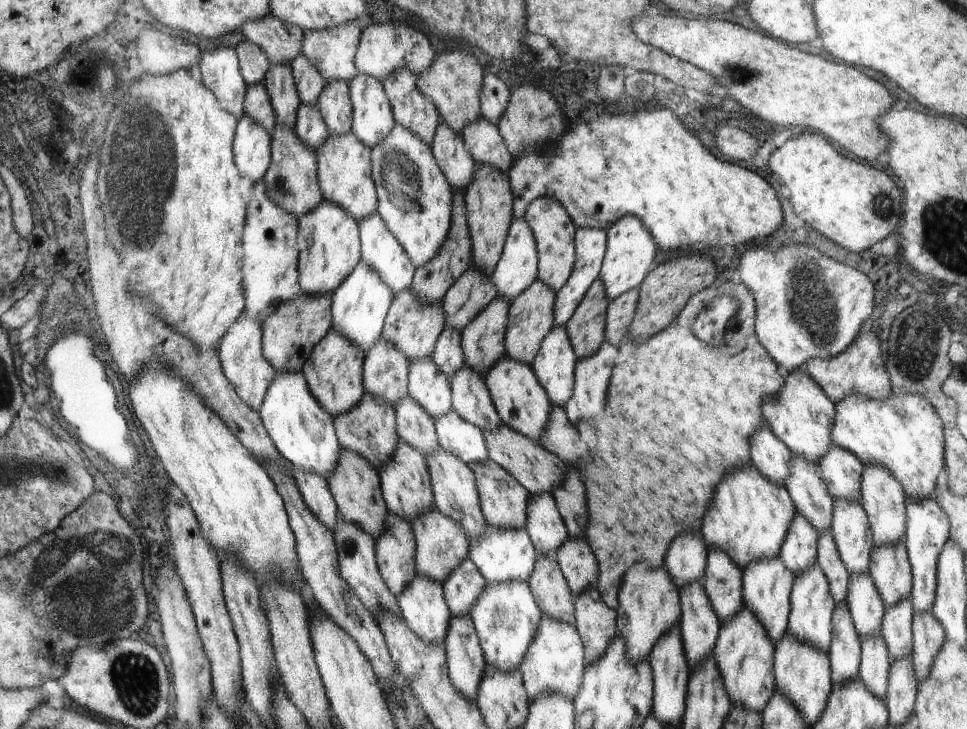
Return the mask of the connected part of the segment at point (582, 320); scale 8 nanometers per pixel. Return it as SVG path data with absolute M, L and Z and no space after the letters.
M596 279L570 322L565 324L578 359L596 354L604 344L608 306L603 280Z

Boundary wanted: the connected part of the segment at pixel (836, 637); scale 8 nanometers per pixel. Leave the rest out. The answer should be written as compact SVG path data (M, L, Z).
M846 600L835 605L831 621L833 631L828 654L835 686L858 678L861 638L857 635Z

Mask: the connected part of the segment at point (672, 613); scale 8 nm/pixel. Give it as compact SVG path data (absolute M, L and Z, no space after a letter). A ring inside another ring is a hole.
M644 563L634 566L628 570L628 580L624 581L624 592L619 592L619 606L615 608L617 612L616 626L617 632L627 643L627 654L632 660L642 659L649 656L656 641L671 628L678 626L682 616L682 595L673 583L671 576L664 568L647 567Z

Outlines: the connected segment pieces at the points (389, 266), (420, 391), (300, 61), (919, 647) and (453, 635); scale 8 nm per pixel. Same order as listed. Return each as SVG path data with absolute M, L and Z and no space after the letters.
M378 210L371 212L365 219L360 219L359 239L362 241L362 261L370 265L380 276L392 287L397 295L400 291L406 290L414 282L416 266L408 256L403 244L392 234L387 227L387 222L380 216Z
M434 352L409 363L407 389L433 418L438 418L452 409L451 390L449 377L436 366L433 356Z
M298 53L291 62L291 71L294 73L295 84L298 86L302 104L316 106L317 98L326 85L321 72L303 55Z
M931 609L916 613L912 623L913 665L919 682L926 678L934 662L935 654L938 654L945 641L945 630L939 623Z
M451 614L444 644L452 684L465 697L475 702L477 688L487 662L468 615Z

